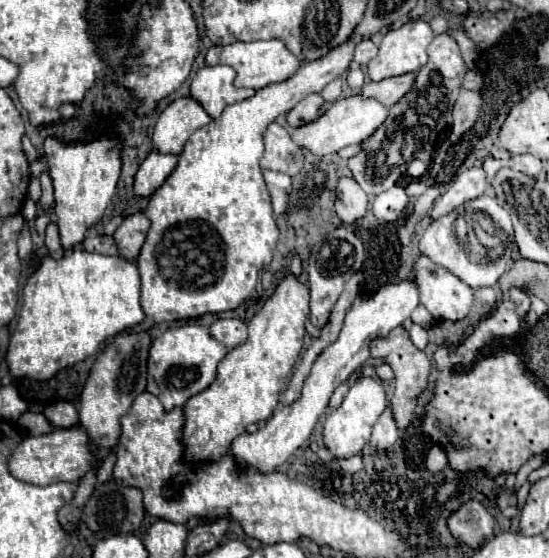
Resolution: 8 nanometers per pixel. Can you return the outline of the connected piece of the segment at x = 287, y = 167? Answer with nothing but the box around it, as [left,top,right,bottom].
[261,122,303,176]

